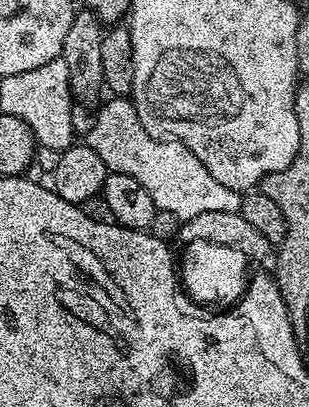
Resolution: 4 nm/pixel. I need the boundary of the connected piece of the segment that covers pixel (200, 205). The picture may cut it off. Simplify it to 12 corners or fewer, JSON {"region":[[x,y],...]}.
{"region":[[108,98],[87,144],[186,221],[238,212],[185,144],[153,137],[130,98]]}

